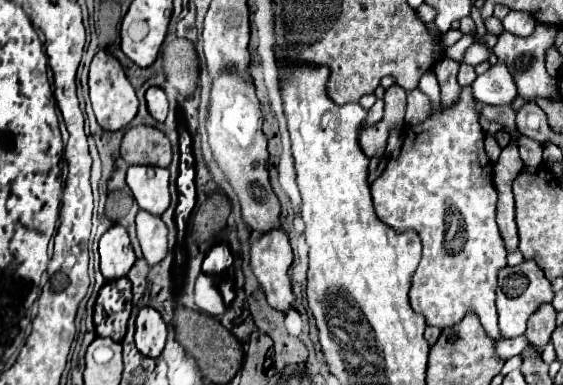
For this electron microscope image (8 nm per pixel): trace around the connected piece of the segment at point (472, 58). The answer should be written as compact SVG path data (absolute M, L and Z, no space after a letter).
M472 43L472 45L466 49L462 63L478 65L478 63L482 63L482 61L486 61L486 59L488 59L488 51L486 51L486 47L482 47L480 43Z

